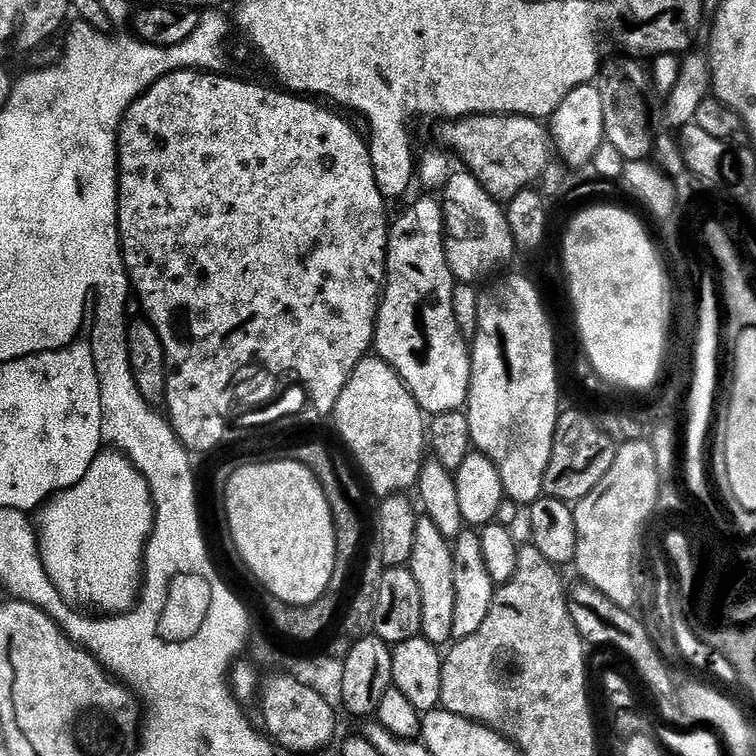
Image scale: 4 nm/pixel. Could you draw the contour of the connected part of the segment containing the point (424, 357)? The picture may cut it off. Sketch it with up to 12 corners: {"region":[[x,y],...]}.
{"region":[[440,274],[436,310],[377,305],[372,343],[430,416],[468,398],[470,348]]}

